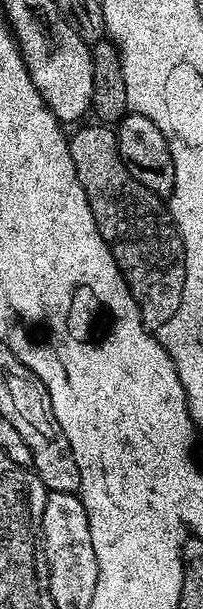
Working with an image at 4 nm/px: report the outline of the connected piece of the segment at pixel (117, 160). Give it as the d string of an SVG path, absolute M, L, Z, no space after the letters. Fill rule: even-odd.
M79 125L79 130L69 135L72 164L92 208L96 228L100 236L104 236L140 308L142 325L151 332L158 332L176 316L176 308L180 308L184 296L186 261L182 237L163 199L144 188L128 172L118 151L117 133L109 125L93 125Z

